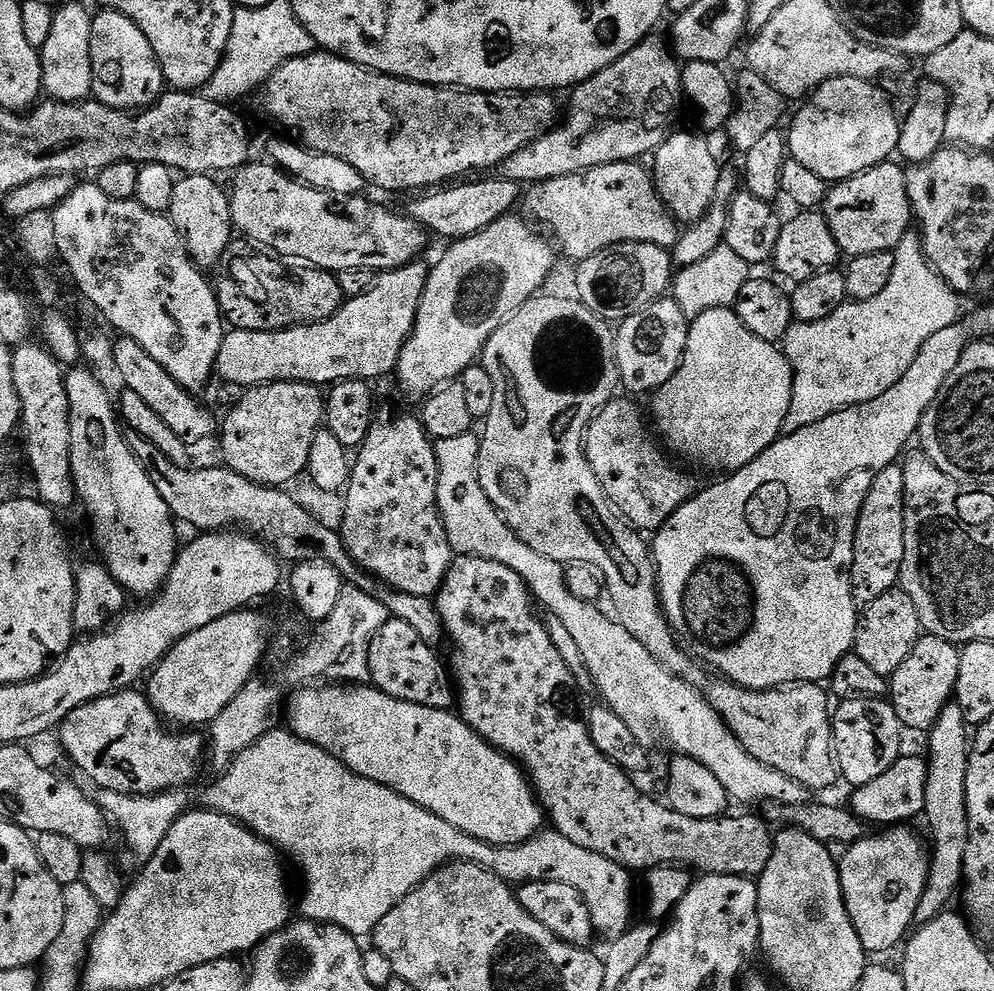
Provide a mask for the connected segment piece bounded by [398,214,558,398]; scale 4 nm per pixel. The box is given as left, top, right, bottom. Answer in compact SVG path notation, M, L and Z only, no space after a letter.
M516 214L503 216L481 232L449 243L444 257L436 265L431 265L428 285L418 306L416 324L404 344L398 365L400 388L406 395L424 398L437 388L455 381L471 364L477 363L486 342L501 331L499 328L504 328L512 315L543 289L540 287L547 282L558 252L551 239L543 235L540 237L531 228L533 225L527 219L524 220L519 220Z

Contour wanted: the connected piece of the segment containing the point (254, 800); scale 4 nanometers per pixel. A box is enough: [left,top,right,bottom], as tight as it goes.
[203,730,633,938]

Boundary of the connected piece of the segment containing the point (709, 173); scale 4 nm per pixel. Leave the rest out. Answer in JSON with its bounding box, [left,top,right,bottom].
[650,131,722,226]

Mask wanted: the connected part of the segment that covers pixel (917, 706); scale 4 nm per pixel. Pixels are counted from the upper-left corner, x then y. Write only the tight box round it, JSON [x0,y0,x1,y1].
[890,635,960,734]

